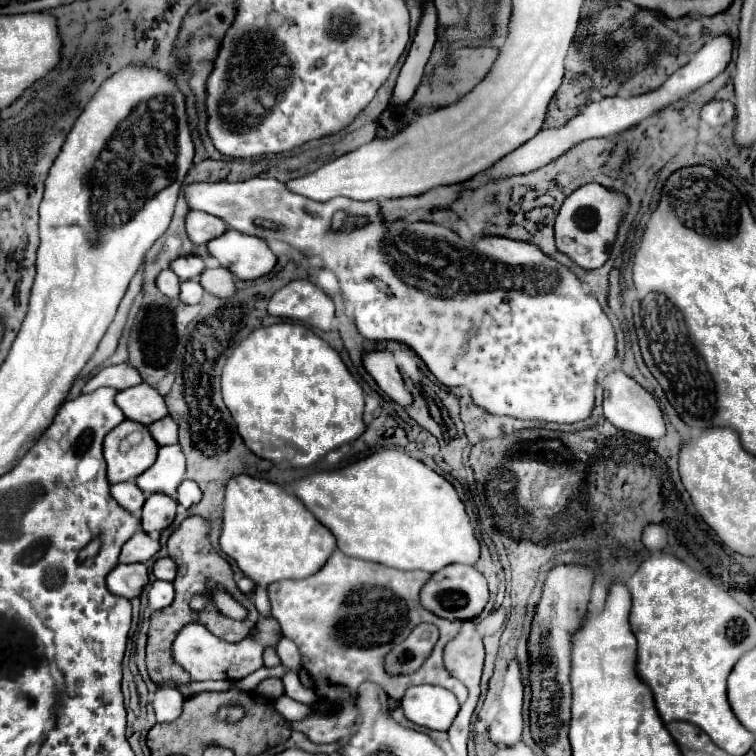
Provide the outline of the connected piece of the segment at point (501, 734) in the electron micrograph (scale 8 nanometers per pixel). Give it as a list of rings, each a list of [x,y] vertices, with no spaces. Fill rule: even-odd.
[[[516,661],[510,663],[504,685],[500,691],[500,707],[496,717],[490,721],[488,735],[490,741],[498,747],[516,745],[522,735],[522,697],[524,687],[520,681],[520,667]]]

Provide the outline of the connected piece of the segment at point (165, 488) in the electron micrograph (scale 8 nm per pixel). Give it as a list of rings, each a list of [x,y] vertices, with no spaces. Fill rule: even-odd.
[[[180,445],[160,447],[156,463],[136,477],[136,485],[148,497],[154,493],[164,493],[176,499],[176,489],[186,473],[186,459]]]

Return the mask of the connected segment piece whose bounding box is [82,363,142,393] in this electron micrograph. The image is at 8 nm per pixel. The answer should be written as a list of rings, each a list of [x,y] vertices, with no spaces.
[[[122,363],[122,365],[106,367],[106,369],[98,371],[94,377],[90,377],[86,381],[86,385],[82,387],[82,393],[92,393],[100,387],[112,387],[116,391],[124,391],[124,389],[128,389],[132,385],[138,385],[138,383],[142,383],[142,379],[136,373],[136,369]]]

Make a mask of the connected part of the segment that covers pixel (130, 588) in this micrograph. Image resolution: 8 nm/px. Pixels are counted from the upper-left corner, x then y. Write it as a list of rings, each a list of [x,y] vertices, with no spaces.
[[[142,563],[116,565],[106,577],[108,591],[126,599],[134,599],[148,585],[148,569]]]

